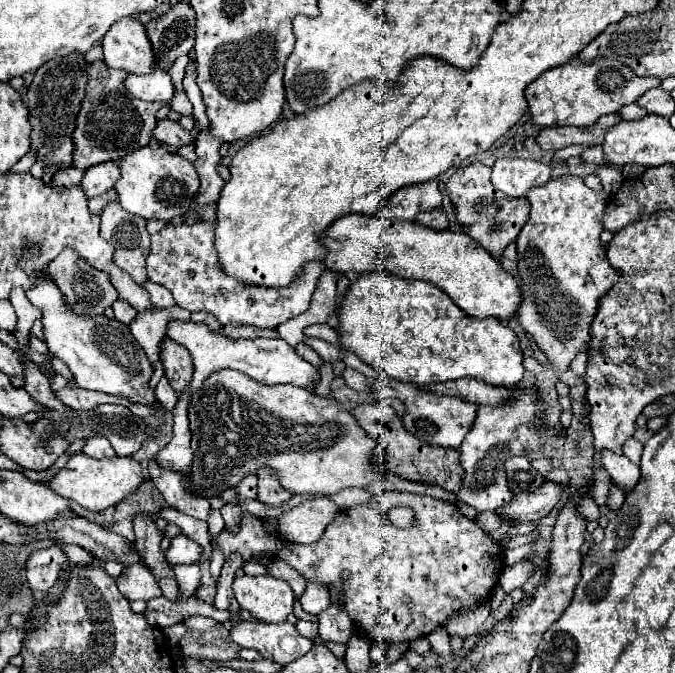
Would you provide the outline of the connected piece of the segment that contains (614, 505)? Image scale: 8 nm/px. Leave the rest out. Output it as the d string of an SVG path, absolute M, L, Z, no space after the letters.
M611 480L611 488L609 488L609 496L607 496L607 508L615 512L615 510L619 510L619 506L623 504L623 500L625 500L623 490Z

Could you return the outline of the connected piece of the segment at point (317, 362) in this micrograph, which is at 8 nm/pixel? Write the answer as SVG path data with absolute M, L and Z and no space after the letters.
M299 344L297 348L295 348L295 352L303 358L303 360L307 360L307 362L313 362L313 366L319 370L321 366L323 366L323 360L319 358L319 354L313 350L313 348L309 348L309 346L305 346L305 344Z

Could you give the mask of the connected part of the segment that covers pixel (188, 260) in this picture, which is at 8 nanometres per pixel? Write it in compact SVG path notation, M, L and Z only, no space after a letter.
M215 220L193 222L193 224L173 224L169 222L161 232L151 236L151 252L147 256L149 280L163 284L175 298L175 304L191 312L205 310L215 314L215 318L225 324L249 324L259 328L277 328L293 316L303 314L309 308L311 296L323 274L321 262L307 262L301 278L285 288L269 286L247 286L229 274L219 270L219 258L215 254Z

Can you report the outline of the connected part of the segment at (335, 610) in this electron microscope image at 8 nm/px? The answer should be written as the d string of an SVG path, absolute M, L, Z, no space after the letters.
M331 604L325 612L319 614L319 636L323 640L345 644L355 630L355 624L351 618L347 618L347 612L343 606Z

